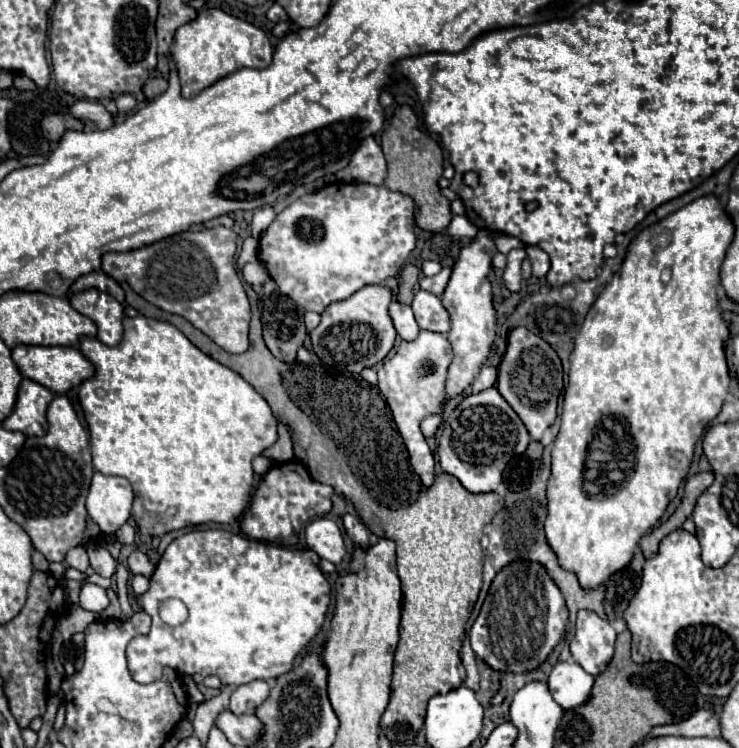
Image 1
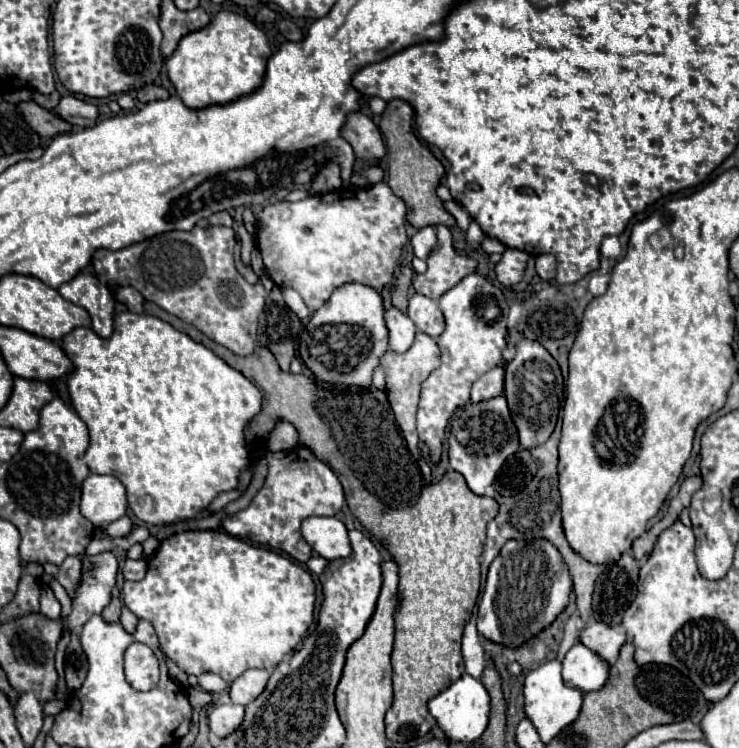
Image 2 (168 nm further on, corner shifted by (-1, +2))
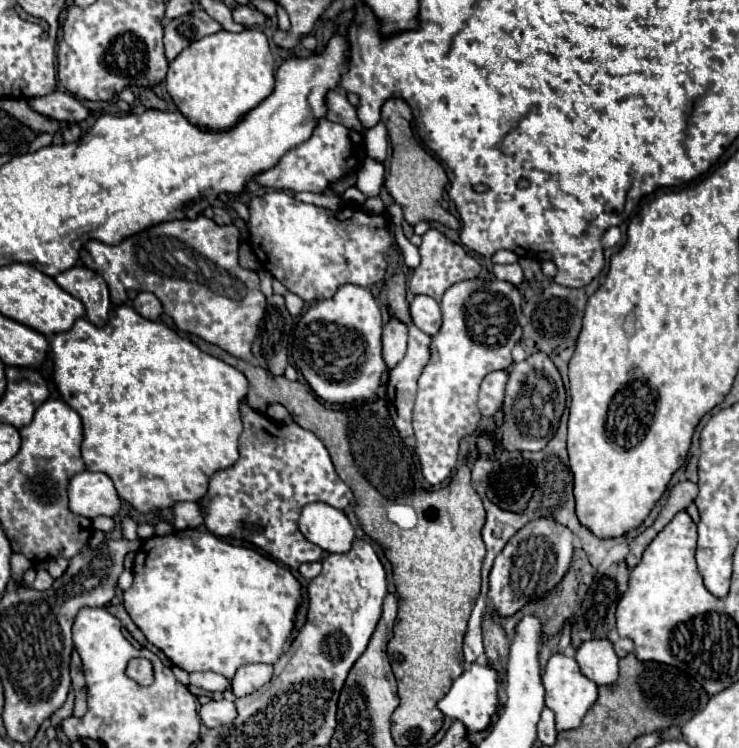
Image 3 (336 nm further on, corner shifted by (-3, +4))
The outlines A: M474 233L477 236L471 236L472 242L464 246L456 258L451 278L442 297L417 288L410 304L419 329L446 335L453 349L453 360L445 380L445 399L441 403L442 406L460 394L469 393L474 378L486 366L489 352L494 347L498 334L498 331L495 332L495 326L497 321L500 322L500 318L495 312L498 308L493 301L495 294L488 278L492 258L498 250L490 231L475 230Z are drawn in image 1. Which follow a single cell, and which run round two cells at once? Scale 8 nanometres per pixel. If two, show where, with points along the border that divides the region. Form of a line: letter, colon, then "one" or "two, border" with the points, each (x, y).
A: two, border (441, 297), (440, 301), (450, 320), (450, 328), (445, 334)

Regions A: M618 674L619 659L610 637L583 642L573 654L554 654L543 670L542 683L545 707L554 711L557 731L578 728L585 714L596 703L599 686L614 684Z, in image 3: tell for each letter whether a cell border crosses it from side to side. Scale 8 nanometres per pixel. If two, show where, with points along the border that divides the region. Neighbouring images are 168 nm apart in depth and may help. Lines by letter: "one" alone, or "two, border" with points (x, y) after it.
A: two, border (573, 653), (579, 669), (598, 686)

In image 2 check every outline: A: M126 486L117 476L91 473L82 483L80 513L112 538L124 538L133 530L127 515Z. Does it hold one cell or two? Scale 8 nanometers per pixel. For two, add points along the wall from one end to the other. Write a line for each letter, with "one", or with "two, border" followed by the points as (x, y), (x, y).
A: two, border (126, 515), (122, 515), (112, 523), (108, 523), (99, 529)

